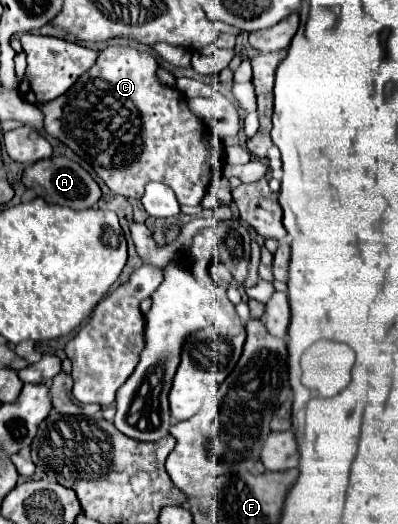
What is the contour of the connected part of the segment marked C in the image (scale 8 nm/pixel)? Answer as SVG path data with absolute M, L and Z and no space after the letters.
M118 44L106 46L96 64L82 74L66 94L40 106L44 112L44 130L84 158L114 194L140 200L144 186L156 180L170 186L180 204L198 206L202 204L206 188L212 182L208 160L212 134L198 118L194 118L184 96L176 88L160 84L156 70L158 62L150 48Z

